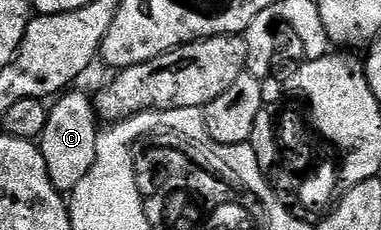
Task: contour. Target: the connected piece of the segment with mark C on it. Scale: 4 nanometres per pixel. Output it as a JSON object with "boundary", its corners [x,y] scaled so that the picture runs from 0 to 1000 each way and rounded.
{"boundary":[[[202,383],[163,404],[129,461],[123,557],[113,557],[102,630],[113,661],[113,696],[123,696],[123,748],[134,765],[134,800],[163,835],[186,835],[239,748],[249,713],[260,517],[241,422],[210,409]]]}

